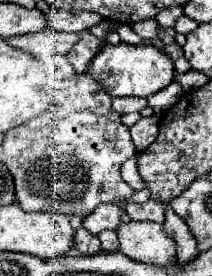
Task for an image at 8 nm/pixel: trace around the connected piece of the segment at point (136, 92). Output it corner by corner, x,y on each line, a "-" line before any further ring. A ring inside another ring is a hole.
106,43
96,53
96,57
92,57
86,69
86,75
94,77
112,97
128,97
128,95
148,97
174,81
174,65
168,59
168,55
156,49
154,45
126,45
126,43
110,45

